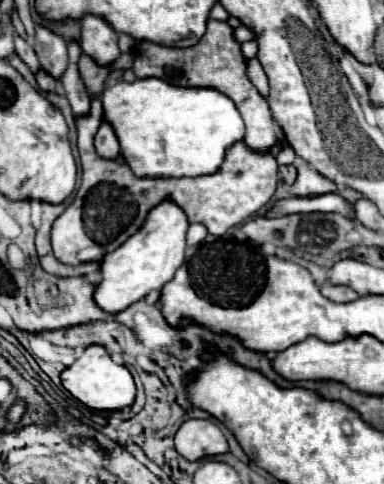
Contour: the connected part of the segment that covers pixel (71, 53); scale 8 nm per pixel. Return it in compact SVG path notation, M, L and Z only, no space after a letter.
M72 39L68 43L68 67L66 67L66 71L64 71L64 75L60 77L60 83L58 83L58 91L68 97L76 117L88 113L88 109L90 109L90 97L88 97L86 85L80 77L80 71L78 71L80 55L82 55L80 43L78 43L78 39Z

